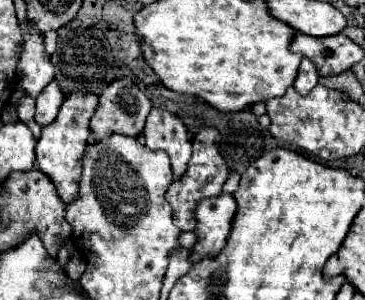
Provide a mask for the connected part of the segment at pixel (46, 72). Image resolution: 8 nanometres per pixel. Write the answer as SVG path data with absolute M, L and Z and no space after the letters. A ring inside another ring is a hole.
M25 33L17 75L19 83L33 99L39 97L39 93L43 93L43 89L55 79L55 67L43 51L43 35Z

